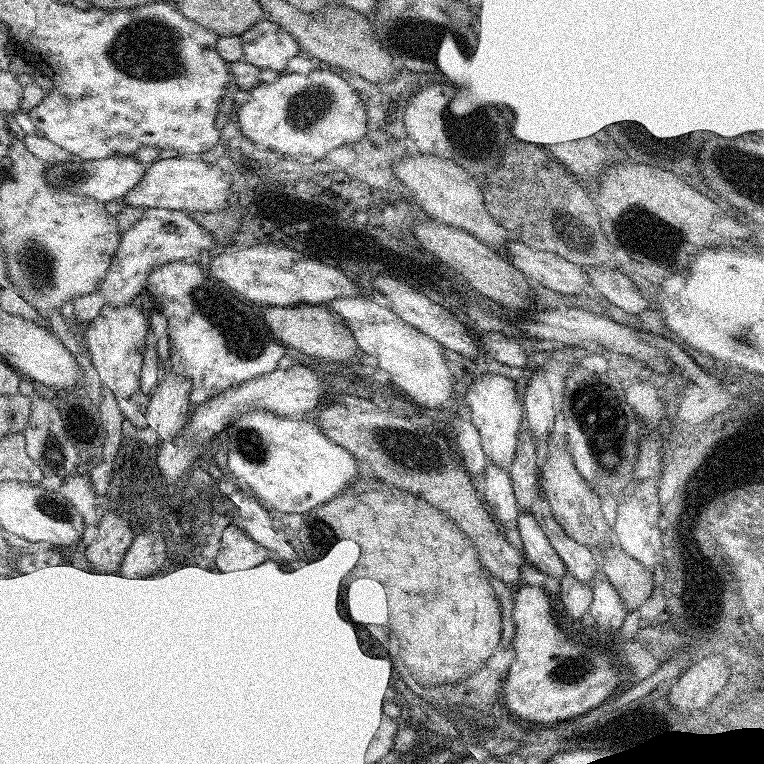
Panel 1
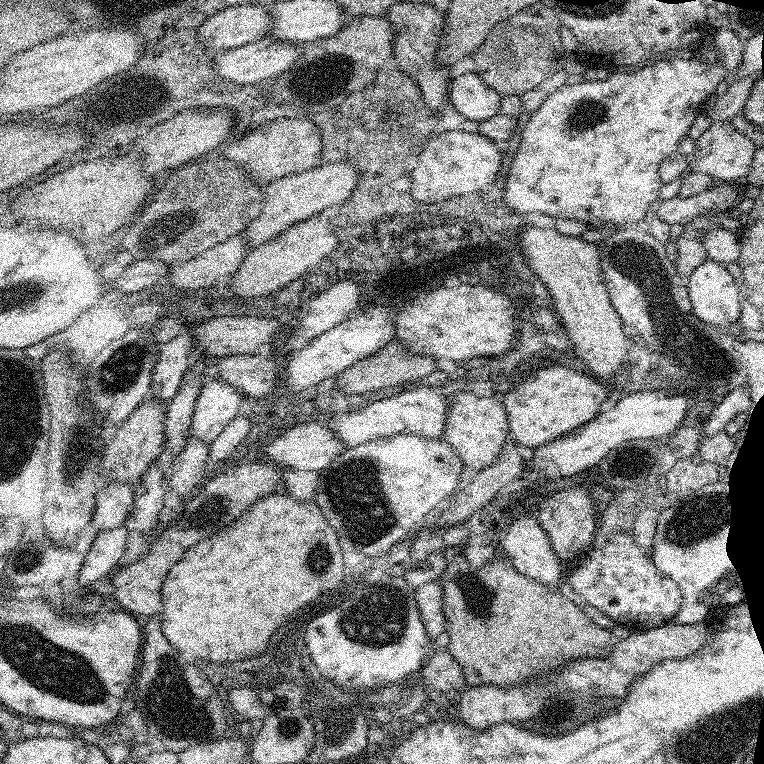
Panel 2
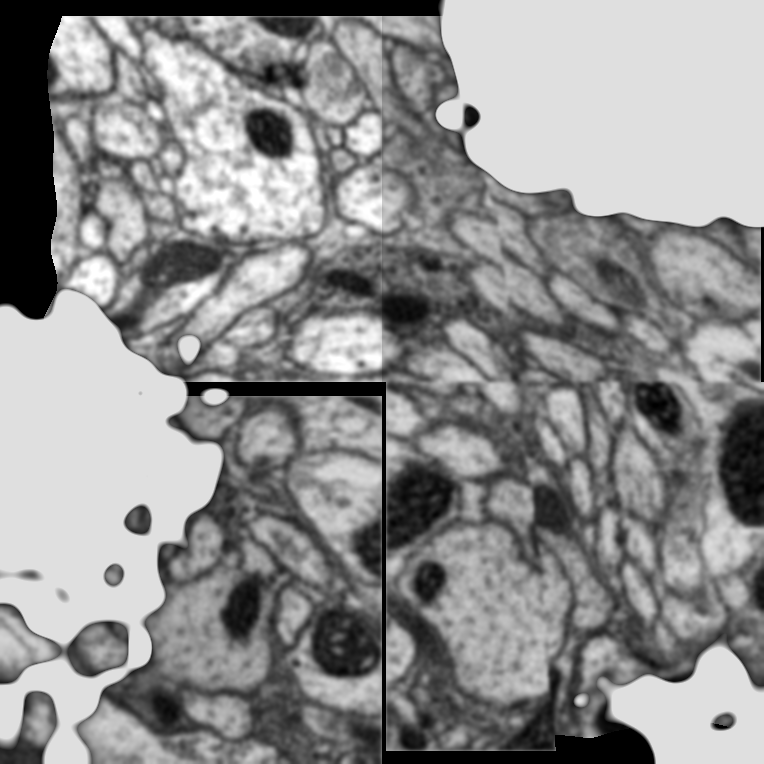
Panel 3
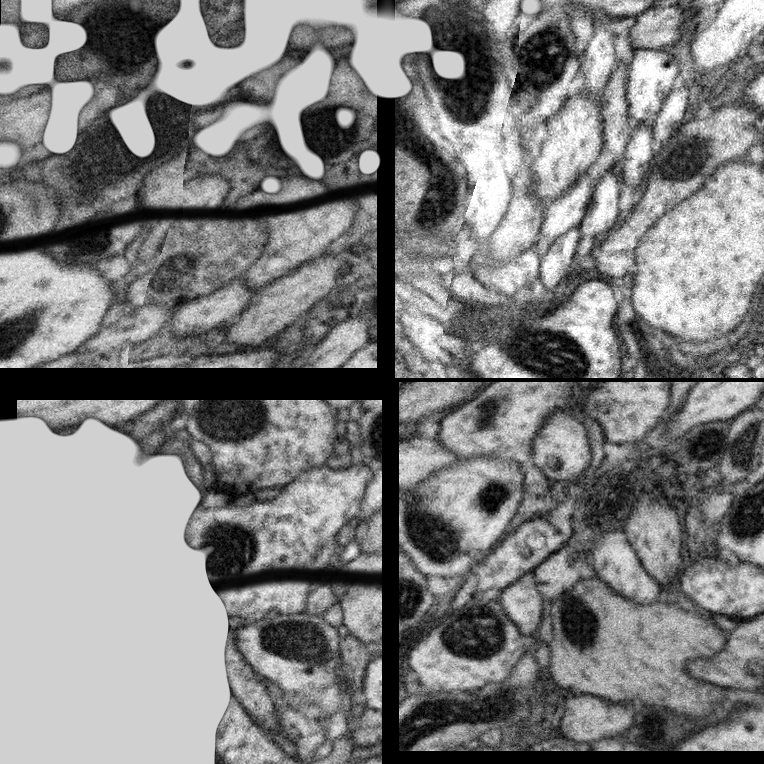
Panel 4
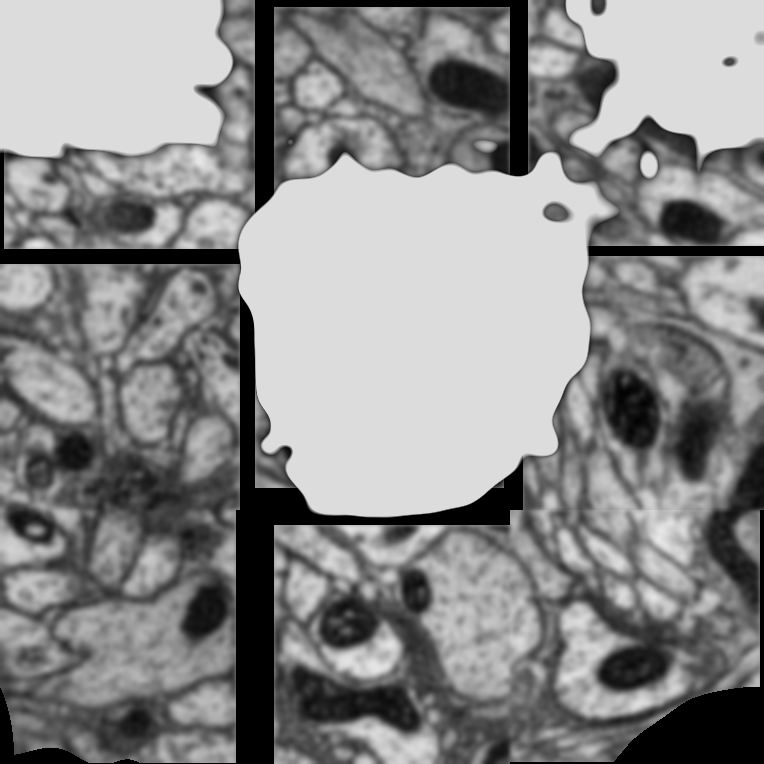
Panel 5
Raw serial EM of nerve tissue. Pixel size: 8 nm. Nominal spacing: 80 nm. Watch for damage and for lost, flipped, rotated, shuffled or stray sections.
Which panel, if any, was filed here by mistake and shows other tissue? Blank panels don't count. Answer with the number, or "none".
none

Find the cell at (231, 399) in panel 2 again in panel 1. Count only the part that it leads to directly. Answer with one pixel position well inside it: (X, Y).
(497, 414)

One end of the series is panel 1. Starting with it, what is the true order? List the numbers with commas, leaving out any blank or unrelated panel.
1, 5, 4, 3, 2

